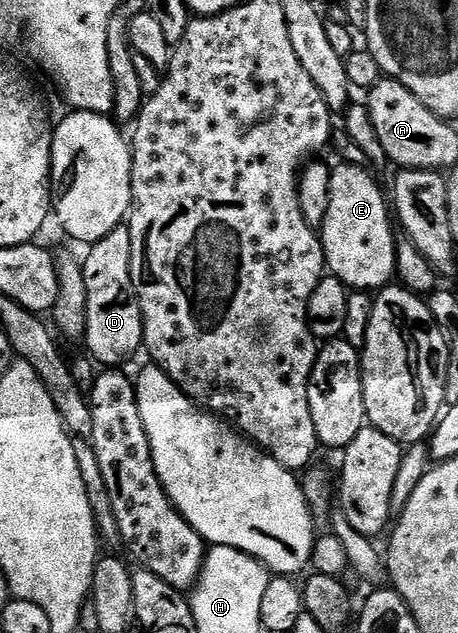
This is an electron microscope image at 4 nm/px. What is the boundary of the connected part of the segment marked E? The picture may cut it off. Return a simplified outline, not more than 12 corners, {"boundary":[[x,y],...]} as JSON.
{"boundary":[[331,171],[320,229],[329,275],[381,290],[398,270],[387,193]]}

